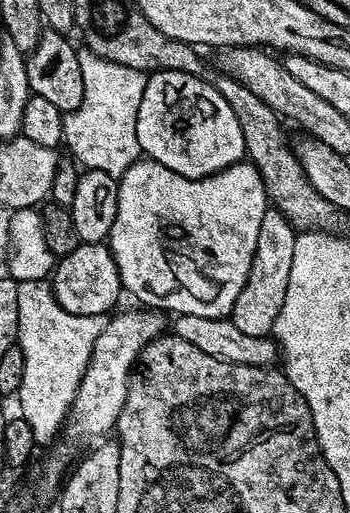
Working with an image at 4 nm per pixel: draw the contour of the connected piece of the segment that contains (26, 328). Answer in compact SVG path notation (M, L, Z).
M46 279L19 282L18 319L19 336L17 347L25 354L25 378L17 393L22 419L33 430L40 445L47 444L59 432L59 427L68 423L71 403L75 400L93 346L105 323L101 316L69 314L51 293Z

